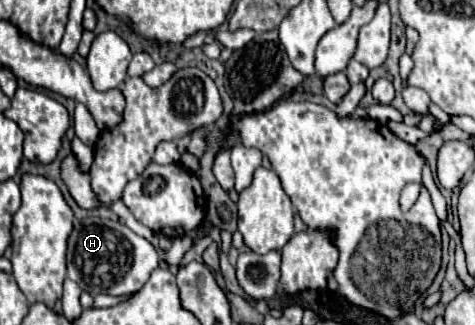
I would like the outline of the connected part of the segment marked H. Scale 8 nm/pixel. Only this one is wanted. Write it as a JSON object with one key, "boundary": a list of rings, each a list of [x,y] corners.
{"boundary":[[[87,216],[75,222],[67,246],[67,278],[77,282],[91,296],[133,294],[149,280],[151,272],[157,268],[157,248],[123,222],[99,216]]]}

